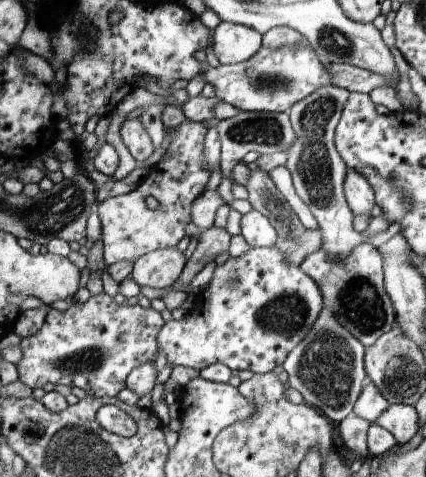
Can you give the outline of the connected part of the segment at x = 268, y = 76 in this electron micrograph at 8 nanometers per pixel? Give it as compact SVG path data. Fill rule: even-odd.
M309 45L295 47L295 49L281 47L276 50L262 46L255 55L245 61L237 64L220 64L218 67L211 67L205 61L203 79L205 79L205 84L213 85L215 97L219 101L233 105L241 112L272 113L287 113L303 97L331 83L327 65L319 59L318 52L315 52Z

